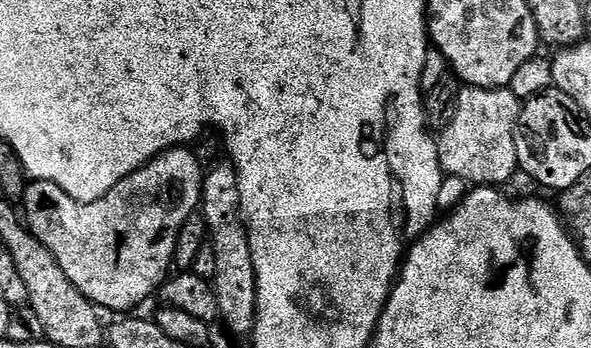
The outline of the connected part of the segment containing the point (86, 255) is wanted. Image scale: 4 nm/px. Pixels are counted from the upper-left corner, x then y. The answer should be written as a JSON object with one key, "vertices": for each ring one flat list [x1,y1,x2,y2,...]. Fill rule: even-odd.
{"vertices":[[173,148,162,152,157,158,152,158,138,172,134,172,130,176,126,176,126,180,122,180,118,184,114,184,114,188,110,188,110,192,106,192,106,196,102,200,94,200,93,202,79,202,74,200,66,192,62,192,62,188,58,188,58,184,50,184,49,182,29,181,24,187,24,197,22,199,22,214,26,219,26,225,31,230,39,242,58,260,58,264,62,268,62,272,66,272,66,276,70,276,70,280,84,294,85,298,97,308,105,306,108,310,120,310,116,312,132,312,135,306,140,306,148,297,155,295,160,287,164,285,169,277,170,271,173,269,174,263,172,257,176,251,176,241,178,240,178,232,182,232,182,228,187,224,191,214,197,213,198,207,202,202,204,192,204,176,205,167,200,167,200,162,191,154,188,148]]}

